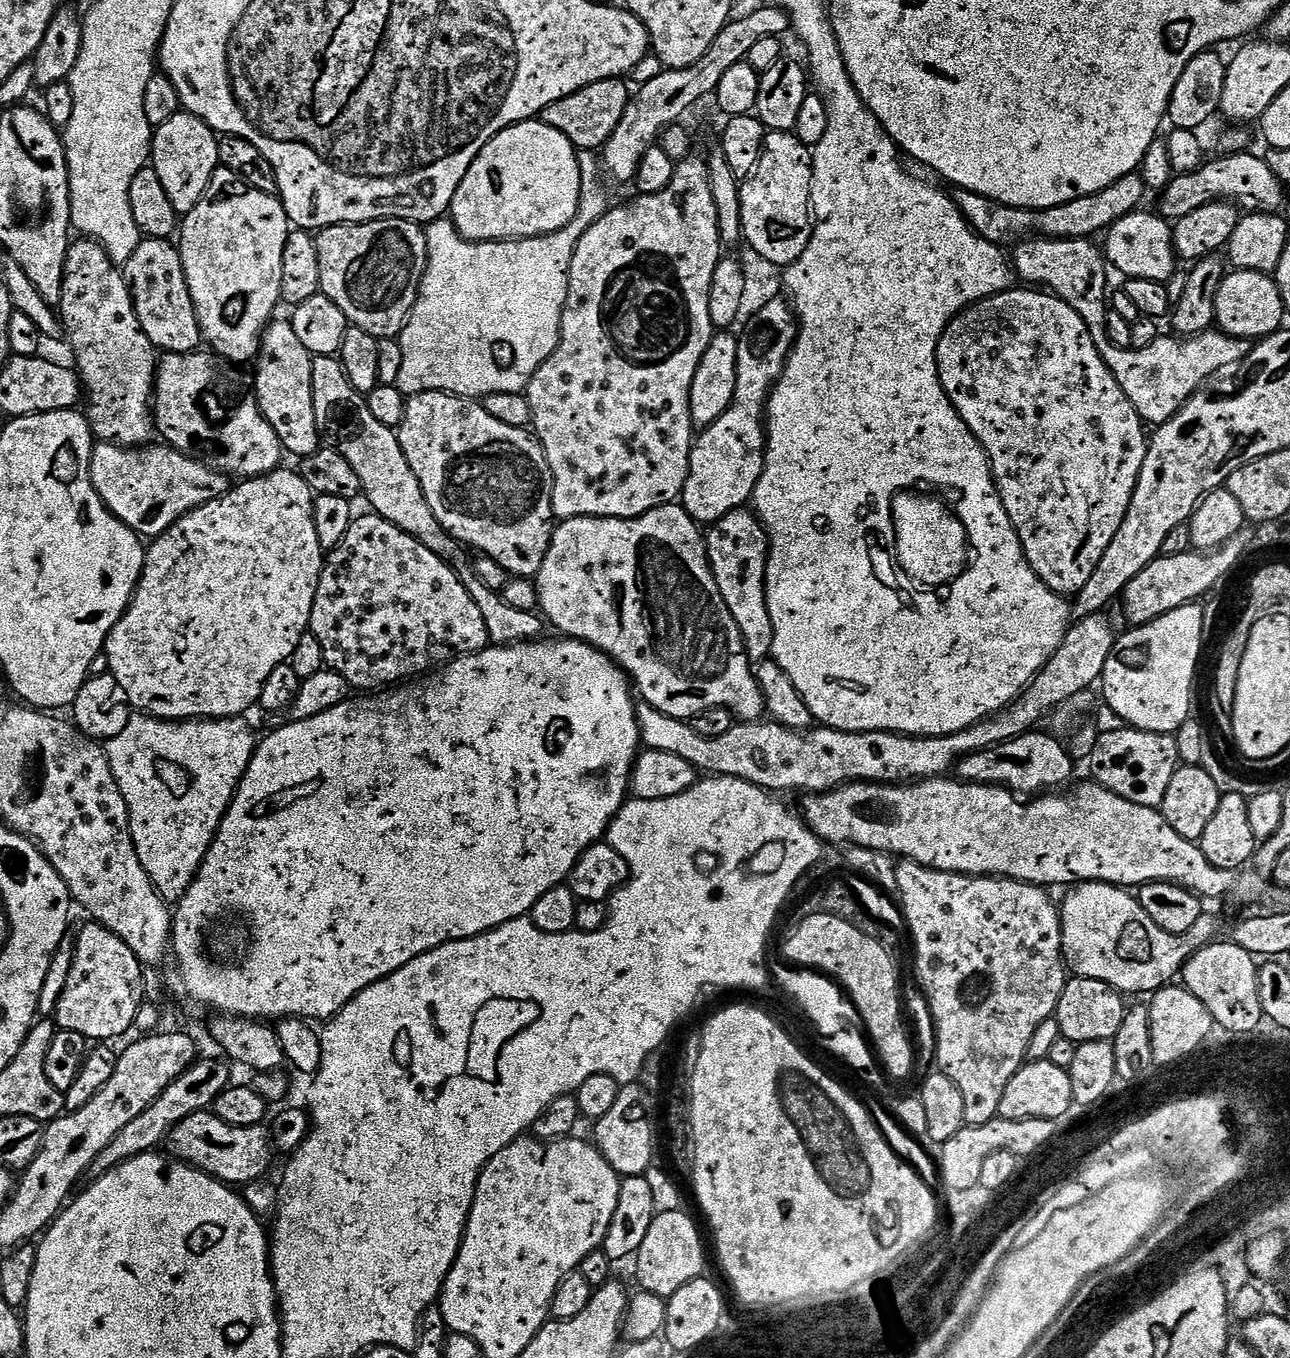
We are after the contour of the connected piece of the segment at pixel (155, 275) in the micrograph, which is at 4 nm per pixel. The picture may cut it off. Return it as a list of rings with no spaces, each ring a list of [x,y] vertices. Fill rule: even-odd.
[[[141,239],[138,250],[134,250],[128,263],[123,265],[122,271],[132,290],[132,300],[136,303],[140,329],[148,335],[154,347],[161,353],[197,351],[202,344],[200,323],[196,317],[194,302],[190,298],[190,290],[186,286],[186,274],[182,270],[179,247],[168,240]]]

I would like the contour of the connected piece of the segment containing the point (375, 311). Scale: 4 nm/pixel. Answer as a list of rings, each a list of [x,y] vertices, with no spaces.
[[[385,218],[361,224],[335,224],[319,229],[316,236],[320,292],[328,296],[346,314],[349,325],[366,330],[377,341],[399,337],[418,298],[420,283],[428,265],[428,233],[412,220]]]

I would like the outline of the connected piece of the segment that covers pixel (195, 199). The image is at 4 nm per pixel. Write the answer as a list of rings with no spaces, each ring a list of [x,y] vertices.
[[[183,110],[174,113],[165,124],[153,131],[150,166],[158,174],[158,182],[162,182],[162,190],[166,190],[170,206],[174,206],[177,214],[187,214],[198,206],[213,174],[221,167],[220,144],[216,140],[219,140],[217,133],[207,122]]]

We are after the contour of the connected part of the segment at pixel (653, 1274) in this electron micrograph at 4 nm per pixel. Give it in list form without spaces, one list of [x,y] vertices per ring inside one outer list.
[[[657,1212],[650,1222],[650,1230],[634,1257],[636,1280],[643,1291],[667,1298],[682,1290],[686,1282],[705,1275],[704,1240],[686,1212]]]

